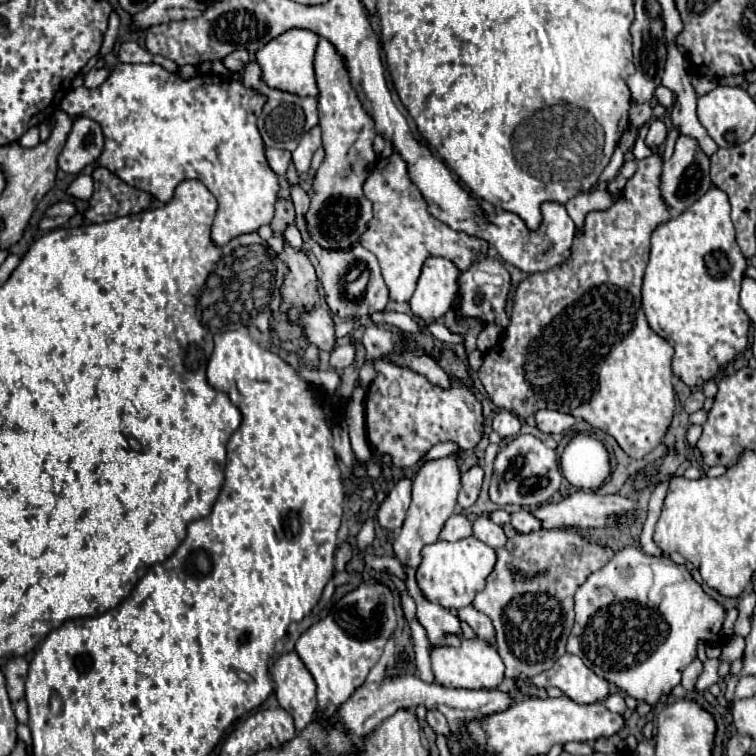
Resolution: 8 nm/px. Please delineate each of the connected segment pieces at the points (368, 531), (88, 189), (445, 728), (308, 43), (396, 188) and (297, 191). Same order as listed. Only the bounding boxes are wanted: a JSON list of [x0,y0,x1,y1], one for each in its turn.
[[357,518,375,552],[67,174,93,200],[427,710,449,738],[255,30,319,98],[361,154,489,302],[289,184,309,218]]

